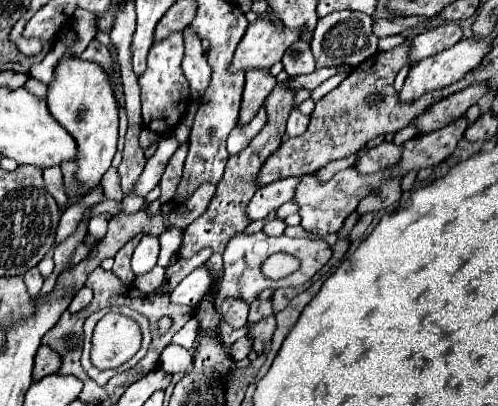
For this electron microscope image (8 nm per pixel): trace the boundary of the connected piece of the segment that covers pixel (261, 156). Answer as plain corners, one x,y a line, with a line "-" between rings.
288,77
286,81
278,83
274,87
274,91
268,95
268,99
264,101
264,107
266,107
266,113
268,113
268,121
264,125
264,129
250,141
250,145
238,153
236,157
230,157
228,159
228,165
226,165
226,171
224,171
224,177
222,181
216,185
216,193
210,201
210,205
206,207
206,211
194,221
190,223
186,229
184,229
184,241
182,241
182,247
180,247
180,257
184,259
190,259
194,257
200,249
204,247
210,247
212,249
212,257
204,263
204,267
208,267
210,275
212,275
212,289
218,291
220,287
220,281
222,281
222,273
224,273
224,267
222,267
222,251
228,243
228,239
232,237
232,233
240,233
244,231
252,221
248,219
246,215
246,207
252,199
252,195
258,191
258,173
262,169
262,165
266,163
266,159
280,147
282,143
282,135
286,131
286,119
290,115
290,111
294,109
294,95
296,91
294,89
288,89
292,83
292,77

